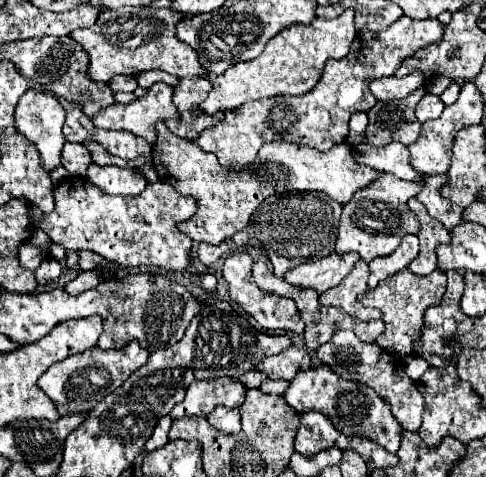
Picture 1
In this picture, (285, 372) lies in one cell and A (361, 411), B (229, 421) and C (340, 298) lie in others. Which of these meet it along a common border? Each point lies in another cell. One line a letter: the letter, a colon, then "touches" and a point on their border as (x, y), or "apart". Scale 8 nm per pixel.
A: touches (300, 372)
B: apart
C: apart

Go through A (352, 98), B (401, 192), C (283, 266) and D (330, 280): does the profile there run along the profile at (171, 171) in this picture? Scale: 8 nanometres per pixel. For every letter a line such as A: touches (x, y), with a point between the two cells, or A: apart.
A: touches (260, 149)
B: touches (361, 189)
C: touches (297, 191)
D: apart

